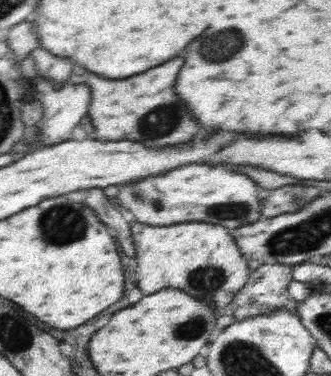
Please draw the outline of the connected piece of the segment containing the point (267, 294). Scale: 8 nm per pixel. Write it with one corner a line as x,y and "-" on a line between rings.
281,261
253,264
245,287
233,296
229,306
226,307
227,312
233,313
236,320
243,320
245,316
253,316
273,306
296,307
298,303
293,301
287,292
289,284
295,281
295,267
295,264

